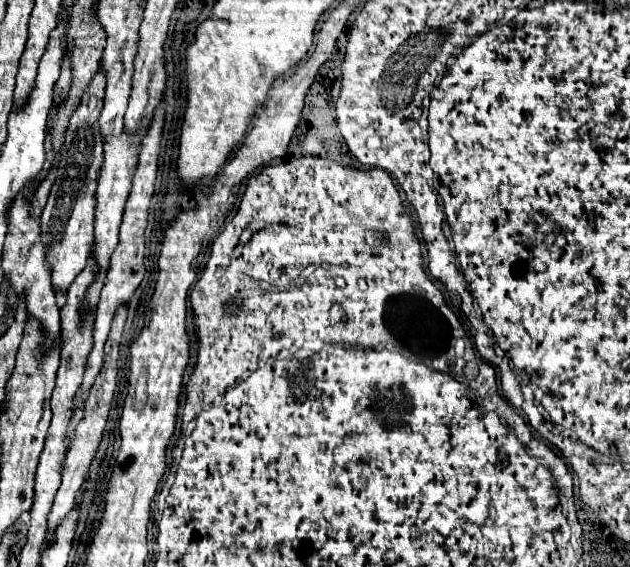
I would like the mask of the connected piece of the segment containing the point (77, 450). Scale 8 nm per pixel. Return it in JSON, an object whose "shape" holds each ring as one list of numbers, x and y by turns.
{"shape":[[122,305,118,307,118,313,114,315,114,321,112,321,112,331,108,335,108,341,106,341,106,355,104,355,104,365,92,385,92,389,88,391,88,397,86,397,86,403,84,403,84,417,80,419,80,423,76,425,74,429,74,437,70,441,70,449,68,449,68,455,66,455,66,463,64,463,64,469,62,469,62,485,56,493,56,499,54,499,54,507,52,507,52,513,50,513,50,537,54,535,54,529,56,525,64,519,64,515,76,505,76,497,78,497,78,491,84,483,84,477,88,473,88,467,90,467,90,461,94,459,96,455,96,449,100,445,100,439,102,439,102,431,104,431,104,425,108,421,108,411,110,411,110,403,114,399,114,391,116,391,116,377,118,377,118,347,120,347,120,337,122,337,122,329,124,329,124,323,126,323,126,315,128,315,128,305]]}

